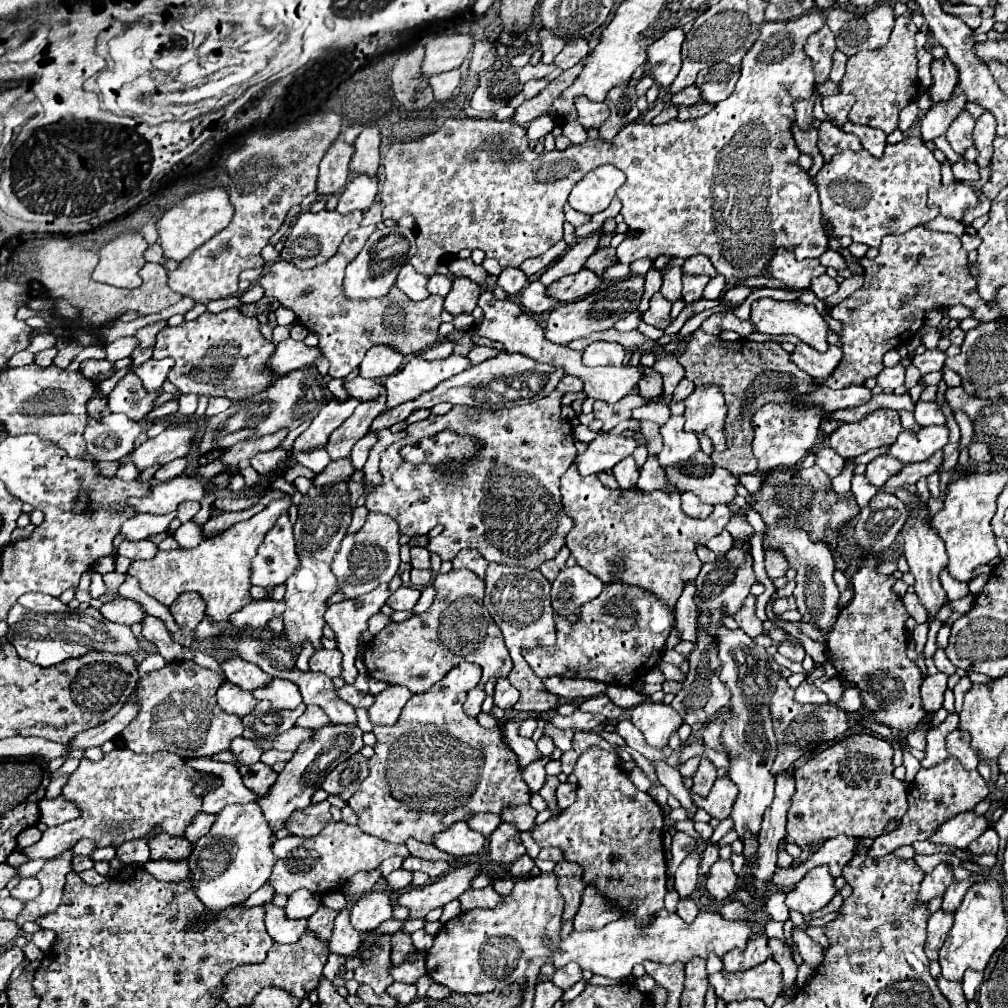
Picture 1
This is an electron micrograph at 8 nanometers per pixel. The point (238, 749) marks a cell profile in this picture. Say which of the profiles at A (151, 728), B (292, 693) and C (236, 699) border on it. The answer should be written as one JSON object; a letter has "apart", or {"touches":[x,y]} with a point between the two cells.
{"A":{"touches":[232,741]},"B":"apart","C":"apart"}

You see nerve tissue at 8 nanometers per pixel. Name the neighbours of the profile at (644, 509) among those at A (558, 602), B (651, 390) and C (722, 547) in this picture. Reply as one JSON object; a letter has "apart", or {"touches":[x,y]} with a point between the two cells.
{"A":{"touches":[591,573]},"B":"apart","C":{"touches":[714,535]}}

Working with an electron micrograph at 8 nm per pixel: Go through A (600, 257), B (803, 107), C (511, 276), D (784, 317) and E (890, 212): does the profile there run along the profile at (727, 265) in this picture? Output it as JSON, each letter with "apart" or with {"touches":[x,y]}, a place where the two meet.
{"A":{"touches":[616,255]},"B":{"touches":[792,103]},"C":{"touches":[511,266]},"D":"apart","E":{"touches":[819,200]}}

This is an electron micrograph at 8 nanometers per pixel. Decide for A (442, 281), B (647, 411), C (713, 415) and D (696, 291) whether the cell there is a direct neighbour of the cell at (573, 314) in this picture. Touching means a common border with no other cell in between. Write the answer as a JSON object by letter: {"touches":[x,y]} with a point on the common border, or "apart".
{"A":"apart","B":"apart","C":"apart","D":"apart"}

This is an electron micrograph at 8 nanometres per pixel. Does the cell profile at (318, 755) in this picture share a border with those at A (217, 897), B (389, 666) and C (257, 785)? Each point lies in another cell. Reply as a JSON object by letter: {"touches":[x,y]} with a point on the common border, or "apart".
{"A":{"touches":[264,816]},"B":"apart","C":{"touches":[270,787]}}

